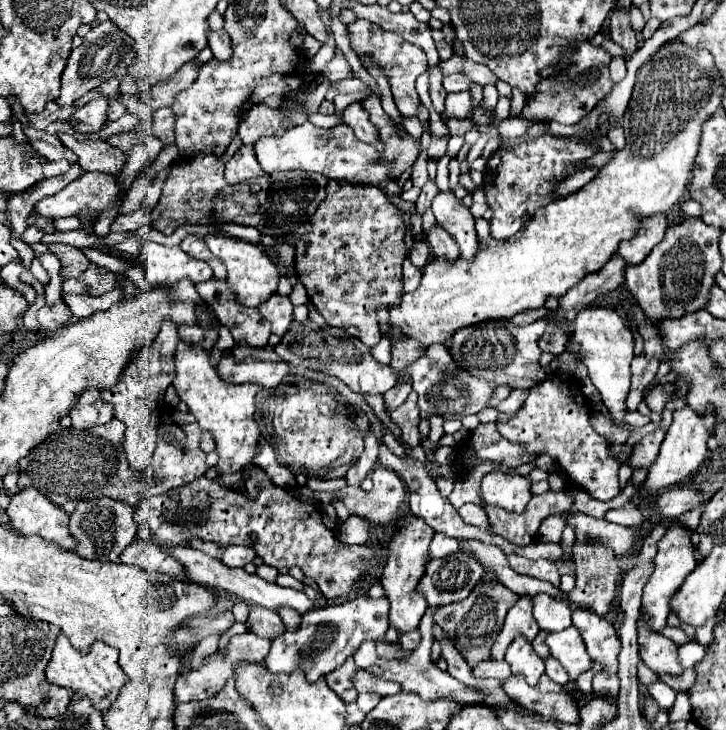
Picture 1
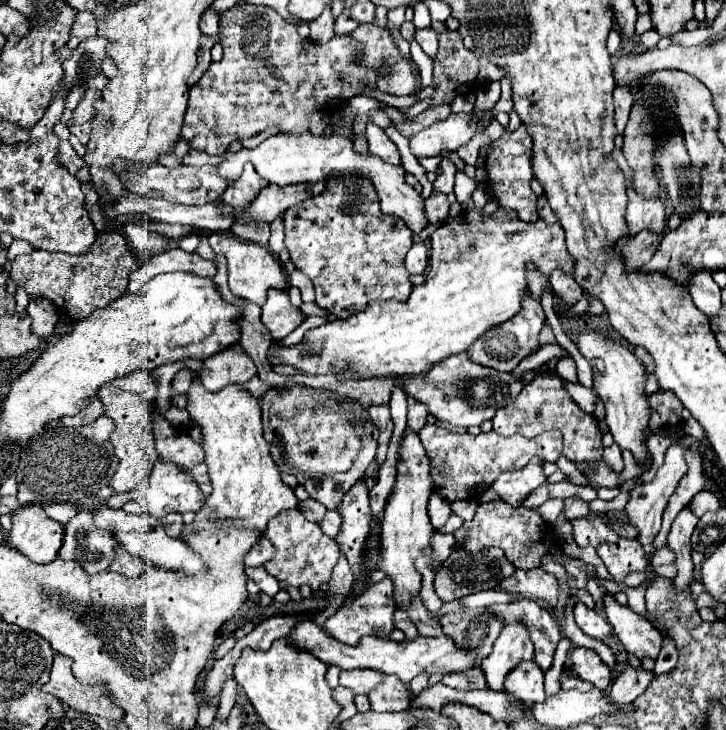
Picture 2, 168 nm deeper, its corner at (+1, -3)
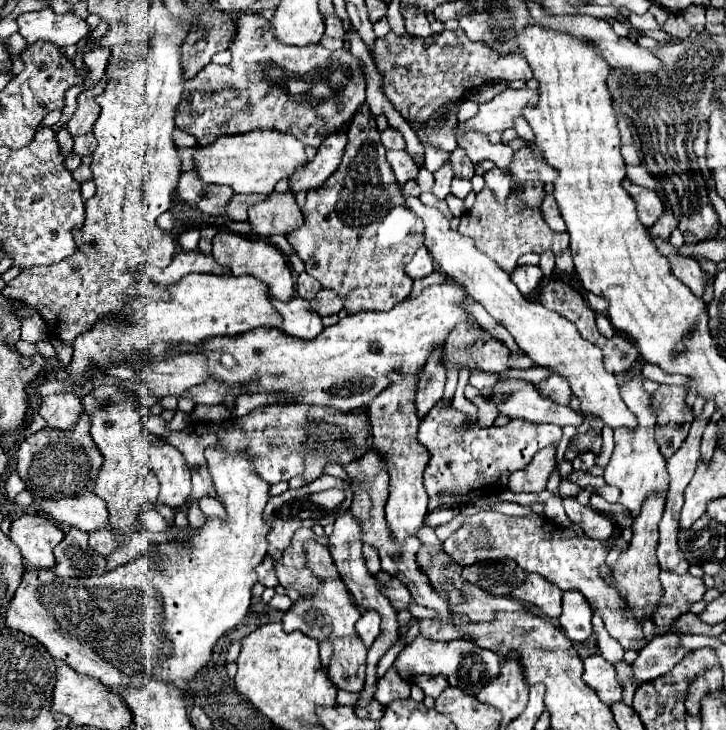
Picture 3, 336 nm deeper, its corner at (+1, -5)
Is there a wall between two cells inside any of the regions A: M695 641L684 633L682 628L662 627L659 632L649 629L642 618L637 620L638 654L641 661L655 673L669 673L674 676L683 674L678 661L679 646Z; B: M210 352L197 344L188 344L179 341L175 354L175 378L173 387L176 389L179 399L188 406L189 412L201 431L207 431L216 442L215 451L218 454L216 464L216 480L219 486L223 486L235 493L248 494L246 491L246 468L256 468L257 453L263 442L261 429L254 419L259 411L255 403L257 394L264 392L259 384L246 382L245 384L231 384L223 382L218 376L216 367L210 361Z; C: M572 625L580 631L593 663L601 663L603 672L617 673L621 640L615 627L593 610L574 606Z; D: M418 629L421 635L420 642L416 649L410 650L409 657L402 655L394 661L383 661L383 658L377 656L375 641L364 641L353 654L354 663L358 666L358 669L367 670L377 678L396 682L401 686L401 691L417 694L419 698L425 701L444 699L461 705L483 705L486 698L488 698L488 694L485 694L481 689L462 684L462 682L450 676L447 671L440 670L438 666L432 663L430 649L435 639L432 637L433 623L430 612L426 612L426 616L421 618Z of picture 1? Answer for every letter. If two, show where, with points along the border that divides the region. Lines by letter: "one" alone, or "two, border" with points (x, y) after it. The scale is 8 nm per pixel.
A: two, border (658, 633), (665, 635), (678, 647)
B: one
C: one
D: one

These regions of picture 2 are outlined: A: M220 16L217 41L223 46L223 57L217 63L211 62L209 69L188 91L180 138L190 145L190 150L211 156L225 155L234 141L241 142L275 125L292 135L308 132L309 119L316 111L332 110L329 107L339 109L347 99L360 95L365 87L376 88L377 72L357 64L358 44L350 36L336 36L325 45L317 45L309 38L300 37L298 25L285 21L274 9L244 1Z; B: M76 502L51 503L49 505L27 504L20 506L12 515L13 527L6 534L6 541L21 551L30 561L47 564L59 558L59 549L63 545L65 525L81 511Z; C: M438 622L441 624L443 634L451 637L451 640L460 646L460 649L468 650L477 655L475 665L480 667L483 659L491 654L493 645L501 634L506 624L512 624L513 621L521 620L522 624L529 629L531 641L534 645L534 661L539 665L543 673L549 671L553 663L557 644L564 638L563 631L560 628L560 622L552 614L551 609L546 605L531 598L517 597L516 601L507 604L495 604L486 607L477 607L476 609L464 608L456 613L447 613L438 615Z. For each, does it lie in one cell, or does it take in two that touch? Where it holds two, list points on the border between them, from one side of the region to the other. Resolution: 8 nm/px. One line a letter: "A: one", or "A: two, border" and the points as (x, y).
A: one
B: two, border (44, 506), (44, 510), (64, 526)
C: two, border (489, 606), (488, 608), (506, 623)

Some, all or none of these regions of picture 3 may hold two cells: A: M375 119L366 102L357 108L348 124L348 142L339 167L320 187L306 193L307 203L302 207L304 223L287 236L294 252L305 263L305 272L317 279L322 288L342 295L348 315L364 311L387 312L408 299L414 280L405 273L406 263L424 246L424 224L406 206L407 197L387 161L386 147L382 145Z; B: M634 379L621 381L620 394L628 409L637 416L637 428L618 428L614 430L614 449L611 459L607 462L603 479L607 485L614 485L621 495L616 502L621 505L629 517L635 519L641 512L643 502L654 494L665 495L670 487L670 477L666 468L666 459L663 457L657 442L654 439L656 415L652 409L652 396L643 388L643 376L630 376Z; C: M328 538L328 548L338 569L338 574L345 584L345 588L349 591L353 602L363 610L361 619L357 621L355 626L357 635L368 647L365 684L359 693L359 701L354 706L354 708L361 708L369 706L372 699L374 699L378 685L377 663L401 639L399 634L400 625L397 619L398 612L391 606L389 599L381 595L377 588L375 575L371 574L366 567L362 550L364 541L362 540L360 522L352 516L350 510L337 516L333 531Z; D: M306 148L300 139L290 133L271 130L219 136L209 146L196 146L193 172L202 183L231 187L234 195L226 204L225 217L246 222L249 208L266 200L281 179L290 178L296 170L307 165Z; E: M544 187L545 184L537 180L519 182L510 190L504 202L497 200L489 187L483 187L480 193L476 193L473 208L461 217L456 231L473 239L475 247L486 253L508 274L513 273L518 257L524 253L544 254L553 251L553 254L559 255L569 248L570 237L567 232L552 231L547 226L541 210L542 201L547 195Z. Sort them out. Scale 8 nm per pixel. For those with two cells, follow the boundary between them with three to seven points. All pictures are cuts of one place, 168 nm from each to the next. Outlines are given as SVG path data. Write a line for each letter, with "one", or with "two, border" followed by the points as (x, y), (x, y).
A: one
B: one
C: two, border (363, 611), (365, 609), (373, 609), (381, 617), (378, 634), (370, 647)
D: two, border (234, 194), (260, 193), (265, 196)
E: one

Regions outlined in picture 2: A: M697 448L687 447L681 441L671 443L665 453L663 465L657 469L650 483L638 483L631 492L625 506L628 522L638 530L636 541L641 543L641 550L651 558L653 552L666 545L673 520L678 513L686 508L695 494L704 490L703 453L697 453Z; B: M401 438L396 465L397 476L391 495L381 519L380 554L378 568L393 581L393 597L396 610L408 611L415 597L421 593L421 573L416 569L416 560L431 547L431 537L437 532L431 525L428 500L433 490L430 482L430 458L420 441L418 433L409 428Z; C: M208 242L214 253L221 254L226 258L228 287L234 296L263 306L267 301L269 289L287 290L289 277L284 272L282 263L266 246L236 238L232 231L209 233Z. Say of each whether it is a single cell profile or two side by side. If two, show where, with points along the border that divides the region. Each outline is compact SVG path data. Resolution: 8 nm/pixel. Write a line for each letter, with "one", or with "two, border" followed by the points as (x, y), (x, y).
A: two, border (693, 448), (684, 455), (688, 468), (668, 498), (660, 528), (652, 540), (656, 549)
B: one
C: one

